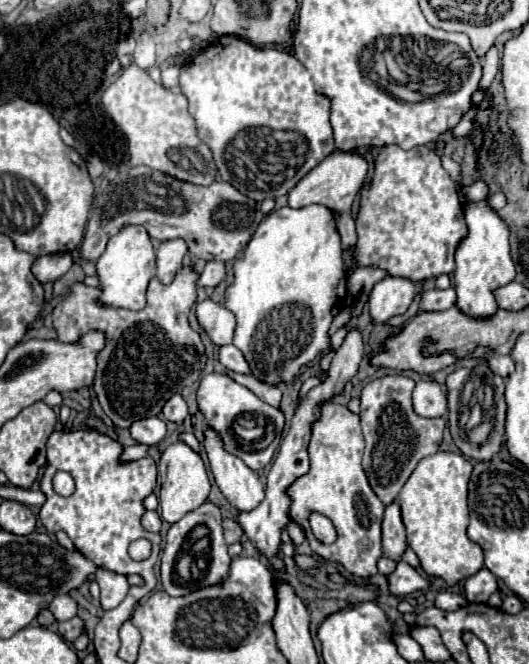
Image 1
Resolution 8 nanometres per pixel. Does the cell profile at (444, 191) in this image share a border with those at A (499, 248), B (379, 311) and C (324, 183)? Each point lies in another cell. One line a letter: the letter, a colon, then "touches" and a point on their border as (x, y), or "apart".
A: touches (462, 239)
B: touches (404, 277)
C: touches (356, 233)

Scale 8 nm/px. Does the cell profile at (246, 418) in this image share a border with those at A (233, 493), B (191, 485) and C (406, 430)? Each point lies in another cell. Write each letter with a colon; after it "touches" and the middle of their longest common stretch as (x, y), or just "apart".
A: touches (229, 451)
B: apart
C: apart

